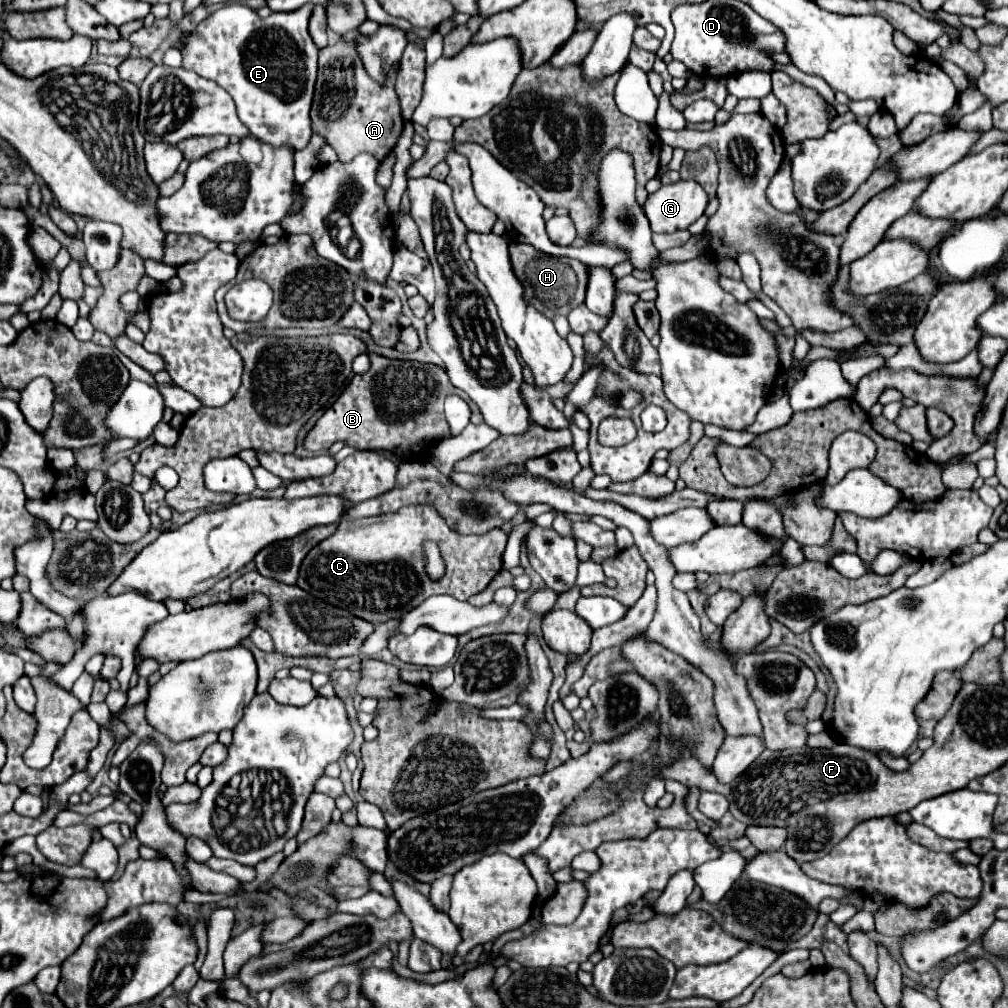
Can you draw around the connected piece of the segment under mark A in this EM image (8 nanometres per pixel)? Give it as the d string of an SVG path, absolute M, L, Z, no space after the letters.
M338 41L332 47L320 49L318 79L310 109L312 133L320 135L338 153L340 161L350 161L360 153L372 153L378 161L382 161L394 149L404 129L394 81L396 69L388 75L384 85L374 83L362 67L362 61L354 49L354 41Z

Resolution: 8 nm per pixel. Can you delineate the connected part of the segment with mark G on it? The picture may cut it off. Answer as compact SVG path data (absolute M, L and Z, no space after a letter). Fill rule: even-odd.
M696 181L662 185L644 203L646 217L654 233L674 233L688 229L706 209L708 195Z

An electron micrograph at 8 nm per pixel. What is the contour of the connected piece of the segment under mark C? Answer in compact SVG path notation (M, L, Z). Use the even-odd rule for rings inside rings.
M430 505L402 507L396 513L380 515L378 521L360 519L360 523L370 523L364 527L354 527L354 523L344 521L306 555L296 585L374 625L402 617L438 593L466 601L484 591L502 569L502 553L508 541L508 533L502 529L492 529L484 535L460 535ZM424 541L434 541L446 563L446 571L438 581L426 575Z

